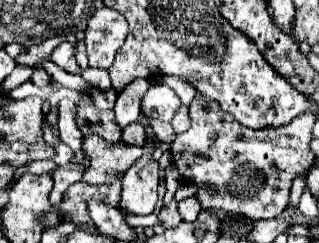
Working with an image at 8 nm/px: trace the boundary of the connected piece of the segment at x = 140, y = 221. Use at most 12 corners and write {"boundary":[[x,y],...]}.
{"boundary":[[157,201],[155,210],[146,216],[124,215],[133,227],[153,227],[164,202]]}

